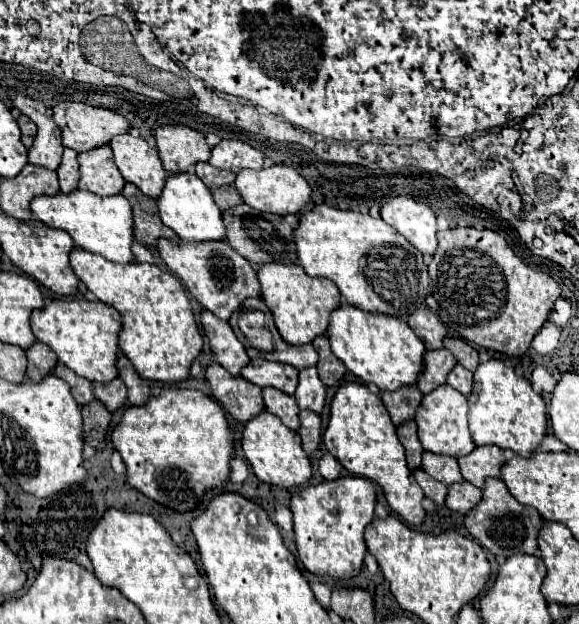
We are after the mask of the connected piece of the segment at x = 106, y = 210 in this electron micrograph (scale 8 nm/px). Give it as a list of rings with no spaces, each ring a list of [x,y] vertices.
[[[77,188],[69,194],[65,192],[57,192],[53,196],[41,194],[31,200],[31,212],[37,220],[45,222],[47,226],[65,230],[73,238],[75,246],[87,252],[99,254],[111,262],[121,262],[121,264],[135,260],[131,252],[131,242],[133,242],[131,204],[121,194],[99,196],[83,188]]]

